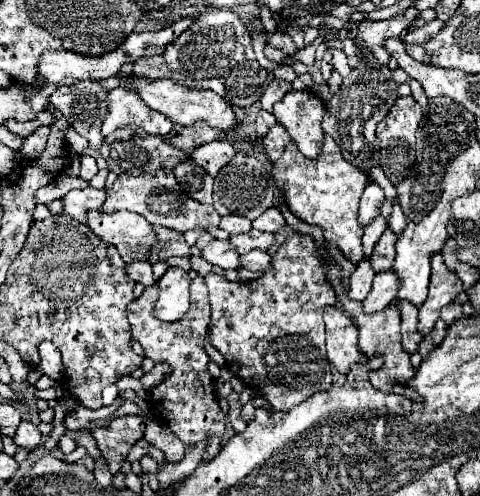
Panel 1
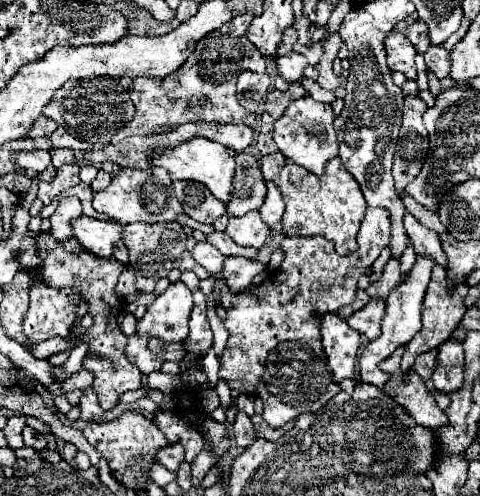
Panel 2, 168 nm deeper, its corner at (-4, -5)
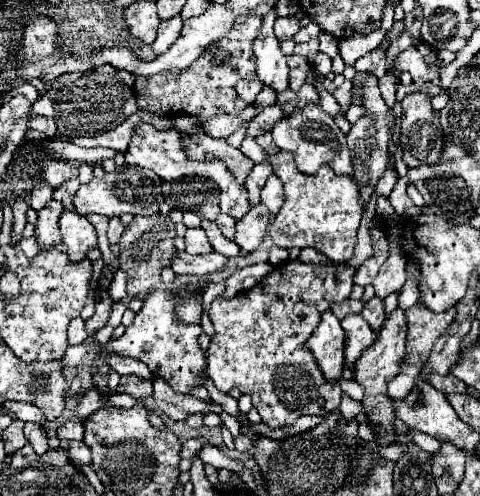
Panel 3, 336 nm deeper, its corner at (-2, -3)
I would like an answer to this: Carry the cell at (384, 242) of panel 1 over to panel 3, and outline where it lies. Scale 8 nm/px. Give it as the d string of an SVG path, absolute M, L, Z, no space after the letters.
M375 295L373 299L369 299L369 301L365 303L361 315L367 319L367 323L369 323L369 325L373 327L373 331L377 333L379 327L381 327L381 323L383 323L383 319L385 319L385 303L383 303L383 299L377 297L377 295Z

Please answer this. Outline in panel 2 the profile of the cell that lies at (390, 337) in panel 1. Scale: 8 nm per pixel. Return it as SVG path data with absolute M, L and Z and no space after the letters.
M403 347L397 349L387 361L381 363L383 371L389 371L393 377L385 383L383 391L393 397L393 401L397 401L397 405L401 405L411 417L415 417L417 425L425 425L427 429L437 431L439 427L447 425L447 417L445 413L437 407L433 393L423 385L425 381L417 375L417 373L409 373L409 381L403 381L401 371L399 371L399 363L401 363L401 355L403 355Z

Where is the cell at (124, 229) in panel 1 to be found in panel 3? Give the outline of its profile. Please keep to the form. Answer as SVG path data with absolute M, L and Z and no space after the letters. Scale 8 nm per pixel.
M65 211L59 219L59 227L73 263L87 259L87 253L97 247L97 231L85 217Z

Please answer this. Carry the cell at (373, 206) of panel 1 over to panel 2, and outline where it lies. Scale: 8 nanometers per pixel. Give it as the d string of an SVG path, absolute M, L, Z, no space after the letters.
M369 207L356 240L357 253L339 257L335 253L333 242L327 241L325 237L285 237L281 243L281 249L285 251L283 263L259 285L253 285L243 293L231 293L225 283L221 283L219 279L215 281L215 293L221 297L221 303L227 309L223 325L229 331L225 351L219 357L219 381L225 381L229 389L259 397L265 407L263 419L275 429L283 427L287 421L293 421L303 413L313 413L321 409L335 395L335 391L331 391L335 389L331 369L325 361L325 351L321 347L321 317L331 311L335 313L343 305L353 303L353 297L357 293L357 281L363 275L365 267L373 263L377 251L389 245L389 211L381 207Z

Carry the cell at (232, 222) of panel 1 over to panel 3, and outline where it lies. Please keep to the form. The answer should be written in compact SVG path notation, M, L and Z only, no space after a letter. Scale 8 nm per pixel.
M263 203L251 205L245 217L235 223L235 243L247 253L255 251L263 243L267 225L269 225L267 207Z

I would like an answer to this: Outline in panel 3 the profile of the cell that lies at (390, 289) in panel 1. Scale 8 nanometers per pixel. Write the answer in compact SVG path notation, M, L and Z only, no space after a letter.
M347 315L343 317L341 325L347 335L345 365L353 365L355 359L361 355L361 351L375 341L375 331L369 327L369 323L361 315Z

